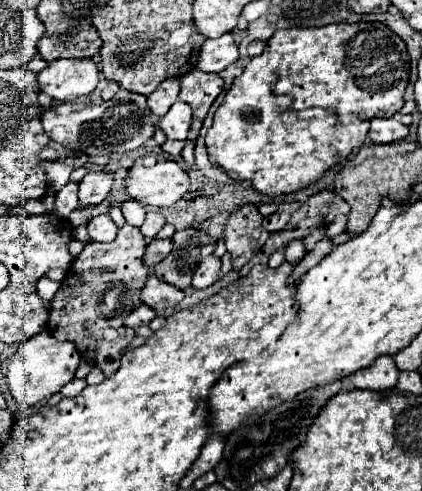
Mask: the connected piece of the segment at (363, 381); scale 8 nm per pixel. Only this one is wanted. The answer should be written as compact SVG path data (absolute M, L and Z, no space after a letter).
M379 356L379 360L375 360L375 364L371 364L371 368L361 368L359 372L355 372L351 376L351 382L355 384L355 388L361 390L389 390L397 384L397 376L399 376L399 368L395 366L391 356Z

